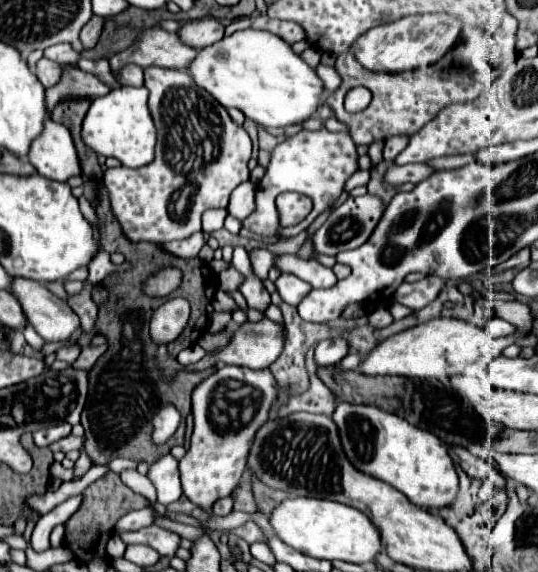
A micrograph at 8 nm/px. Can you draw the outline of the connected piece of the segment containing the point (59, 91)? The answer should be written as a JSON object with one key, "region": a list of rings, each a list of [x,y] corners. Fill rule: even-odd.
{"region":[[[64,69],[64,77],[58,81],[58,85],[46,89],[46,107],[50,113],[60,99],[68,97],[96,99],[100,95],[106,95],[108,91],[110,89],[102,81],[98,81],[98,77],[94,77],[92,73],[86,73],[82,69]]]}

